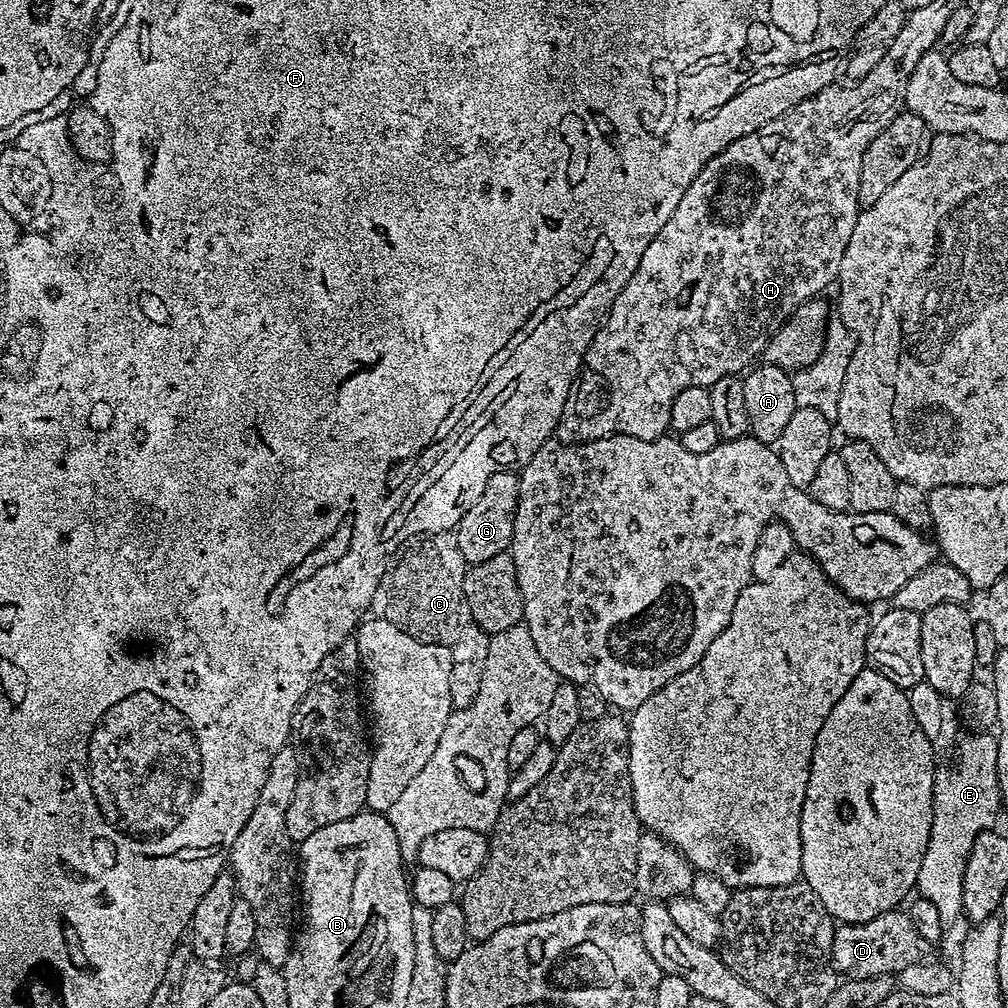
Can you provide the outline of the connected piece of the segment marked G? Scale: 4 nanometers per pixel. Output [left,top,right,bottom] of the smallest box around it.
[454,471,520,565]

